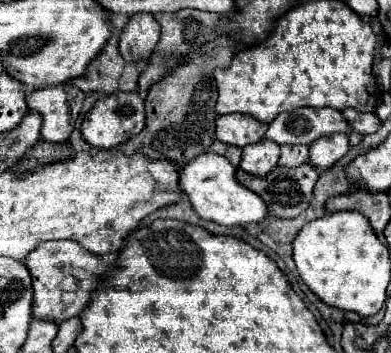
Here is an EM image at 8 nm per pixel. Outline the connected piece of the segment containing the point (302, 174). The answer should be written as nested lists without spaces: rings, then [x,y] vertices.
[[[309,164],[305,166],[297,166],[297,168],[287,168],[287,166],[275,166],[269,176],[265,178],[259,178],[259,176],[253,176],[253,174],[247,174],[243,170],[237,170],[237,180],[253,190],[255,194],[259,194],[263,198],[263,202],[267,204],[269,212],[277,218],[295,218],[299,216],[307,206],[309,206],[309,200],[313,196],[313,186],[317,182],[317,170]]]

